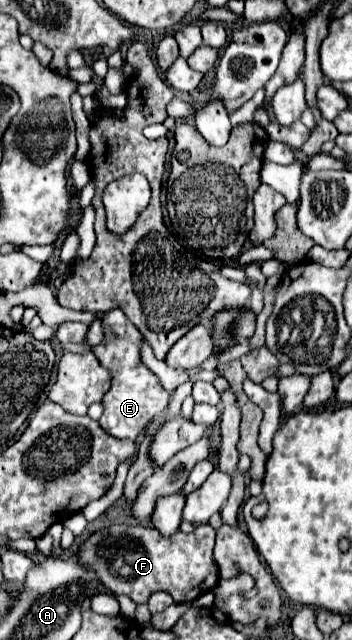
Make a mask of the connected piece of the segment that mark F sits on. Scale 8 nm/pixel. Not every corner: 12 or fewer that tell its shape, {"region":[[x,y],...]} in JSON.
{"region":[[210,524],[90,534],[76,556],[114,596],[190,604],[218,582]]}

